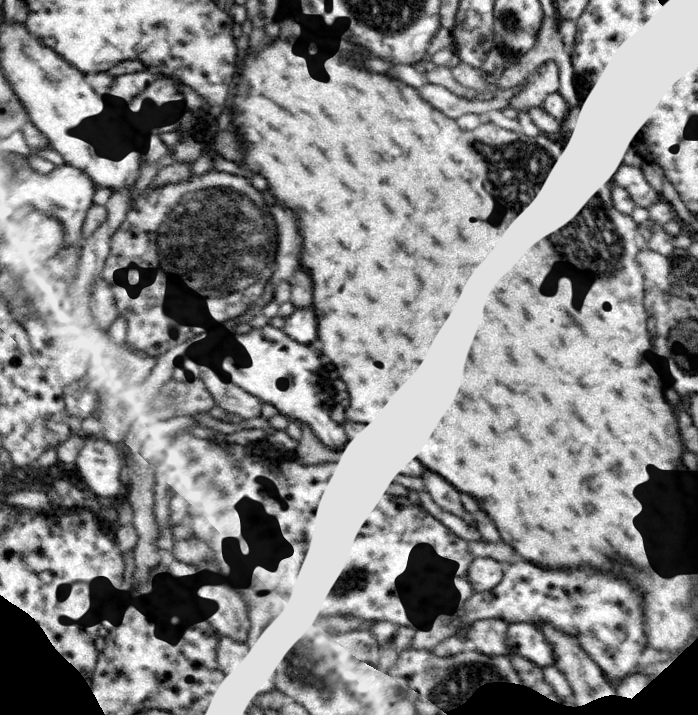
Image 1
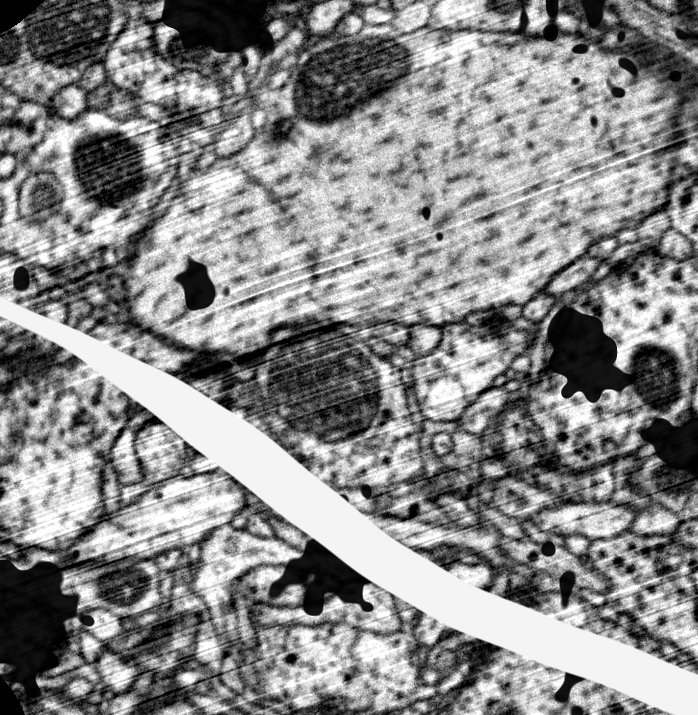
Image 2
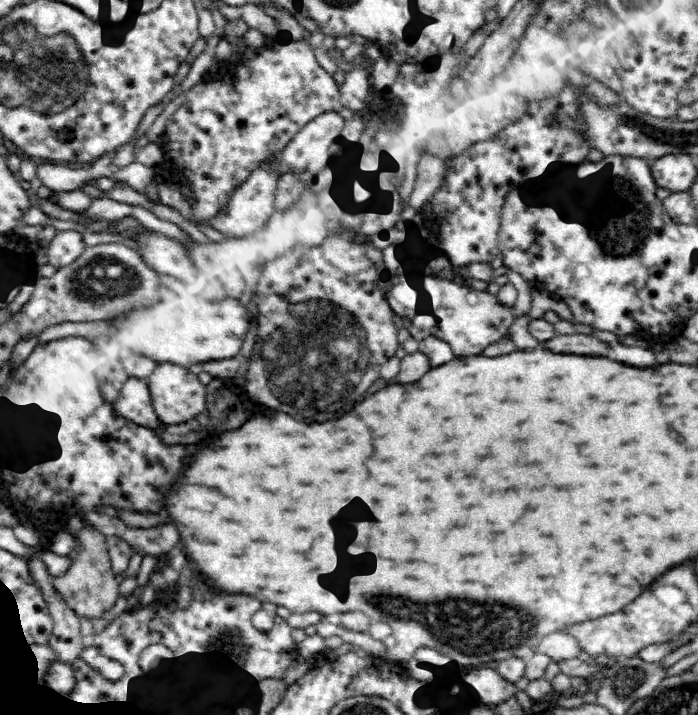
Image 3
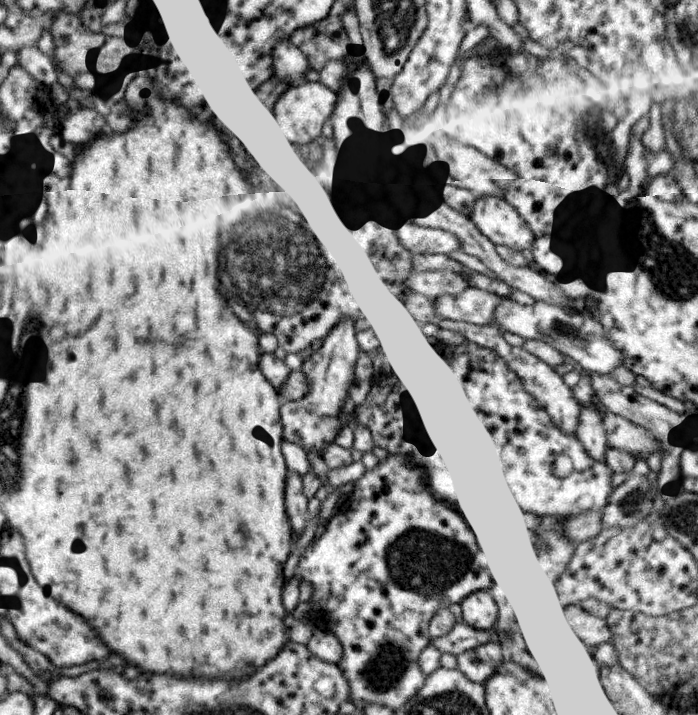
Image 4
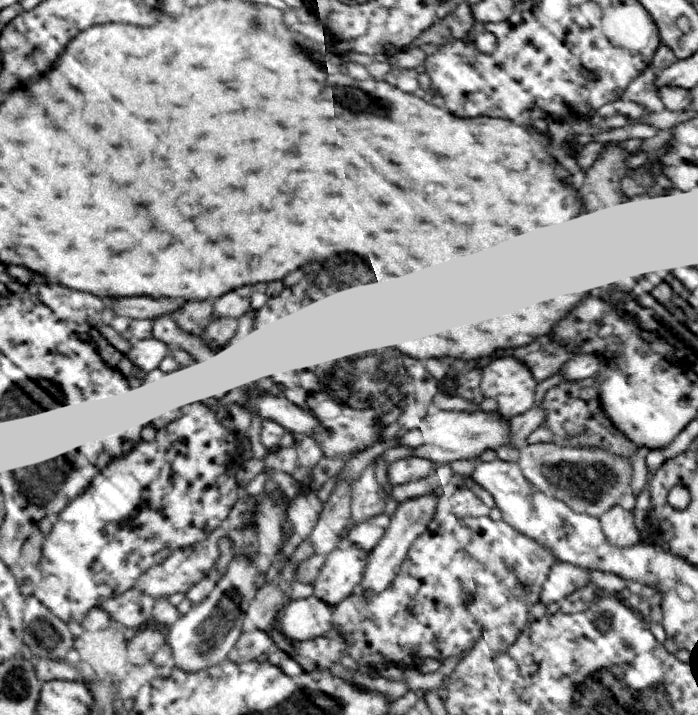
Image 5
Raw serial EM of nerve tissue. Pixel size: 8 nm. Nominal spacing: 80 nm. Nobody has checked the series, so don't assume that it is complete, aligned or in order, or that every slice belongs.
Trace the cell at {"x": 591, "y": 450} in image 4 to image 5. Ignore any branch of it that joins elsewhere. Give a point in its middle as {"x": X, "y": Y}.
{"x": 132, "y": 608}

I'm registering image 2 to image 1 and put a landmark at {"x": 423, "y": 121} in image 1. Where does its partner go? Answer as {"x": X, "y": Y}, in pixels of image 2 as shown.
{"x": 245, "y": 171}

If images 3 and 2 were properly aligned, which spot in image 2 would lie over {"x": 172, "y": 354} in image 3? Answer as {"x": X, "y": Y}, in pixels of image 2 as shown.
{"x": 174, "y": 491}

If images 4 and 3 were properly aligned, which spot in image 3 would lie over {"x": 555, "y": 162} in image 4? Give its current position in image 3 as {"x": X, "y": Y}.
{"x": 259, "y": 107}

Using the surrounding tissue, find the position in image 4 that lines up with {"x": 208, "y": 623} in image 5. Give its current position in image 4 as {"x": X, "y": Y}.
{"x": 584, "y": 347}

